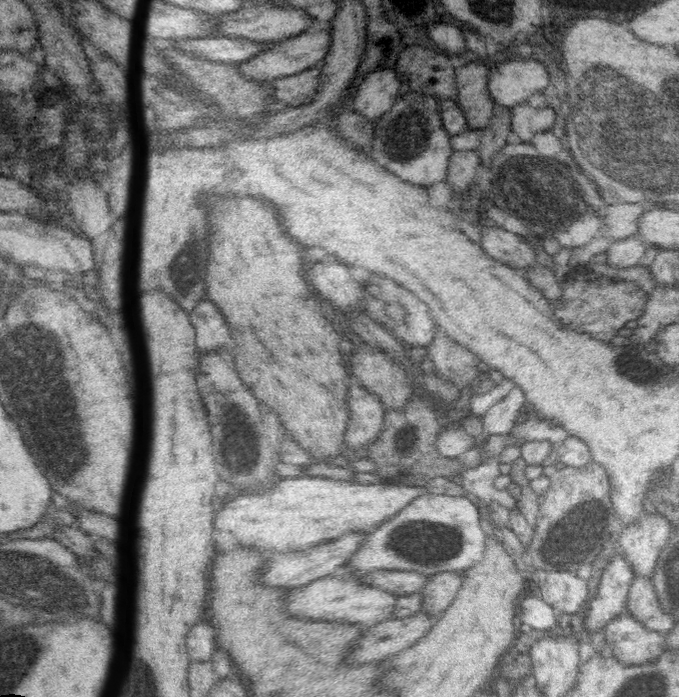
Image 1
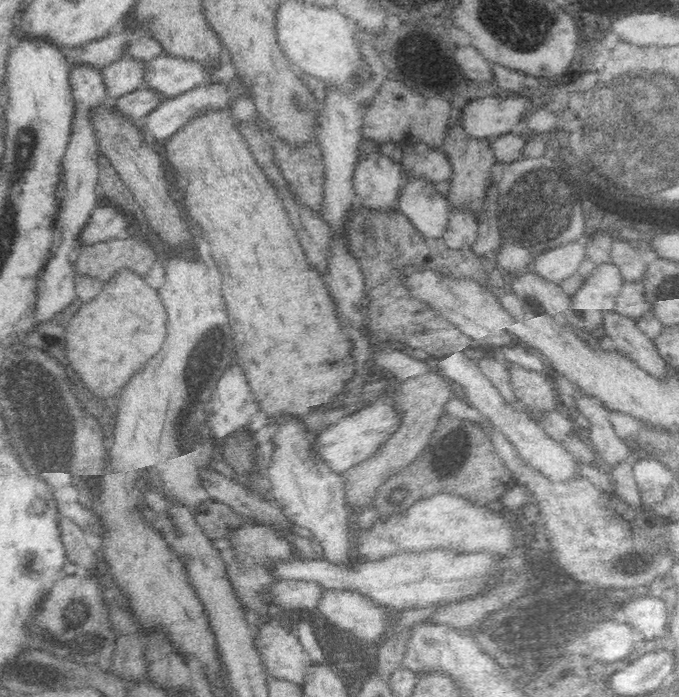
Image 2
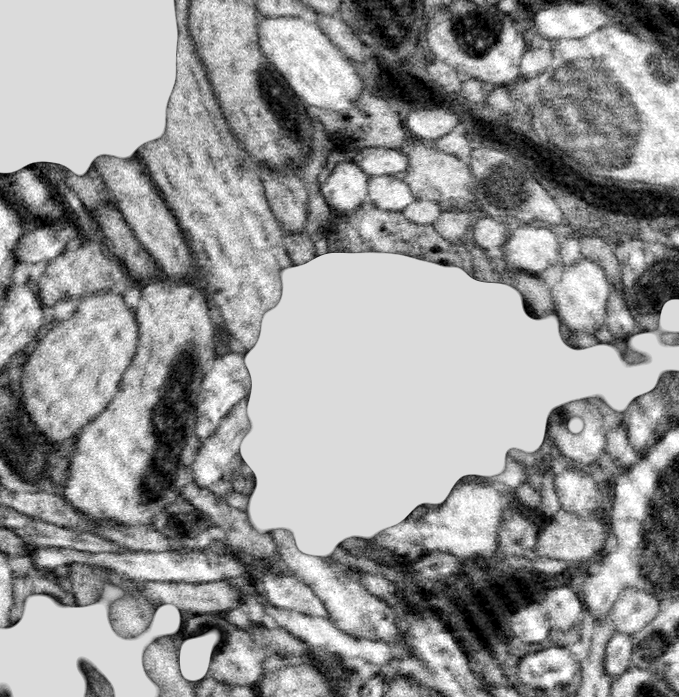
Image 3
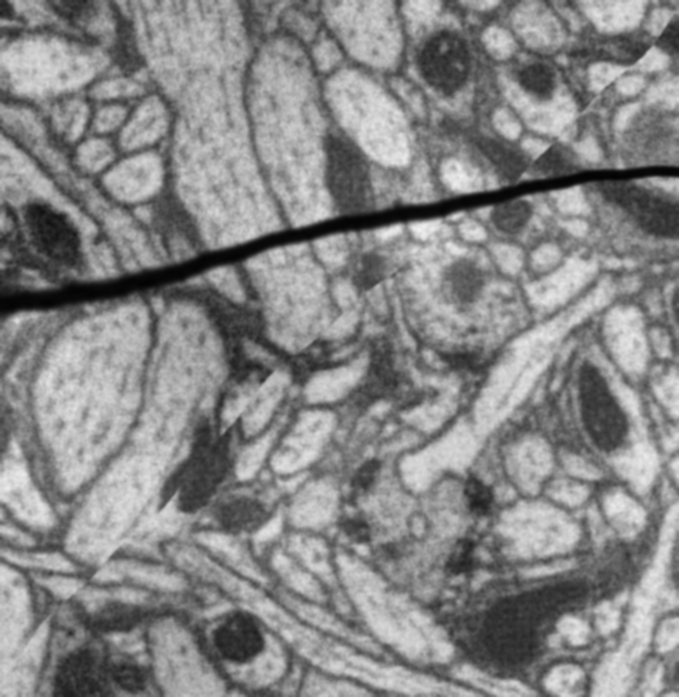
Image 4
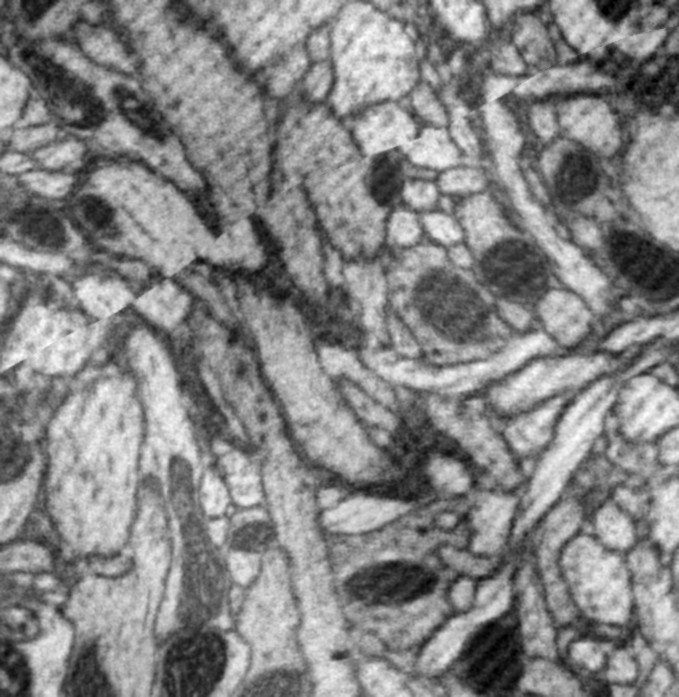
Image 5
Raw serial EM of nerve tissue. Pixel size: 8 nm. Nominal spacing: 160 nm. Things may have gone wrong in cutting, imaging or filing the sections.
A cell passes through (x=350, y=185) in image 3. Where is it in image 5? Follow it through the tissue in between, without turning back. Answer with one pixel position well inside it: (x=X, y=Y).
(x=404, y=226)

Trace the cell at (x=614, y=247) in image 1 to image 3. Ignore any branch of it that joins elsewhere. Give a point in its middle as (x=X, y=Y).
(x=580, y=301)

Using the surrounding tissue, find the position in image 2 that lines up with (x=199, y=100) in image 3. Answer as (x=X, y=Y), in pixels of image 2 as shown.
(x=221, y=118)

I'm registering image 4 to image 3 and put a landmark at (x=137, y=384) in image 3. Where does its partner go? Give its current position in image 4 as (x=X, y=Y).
(x=168, y=375)

